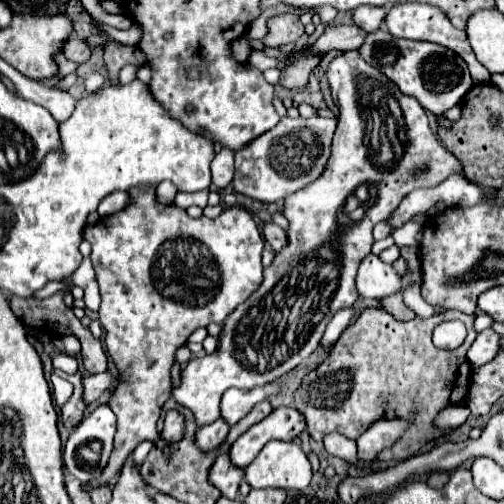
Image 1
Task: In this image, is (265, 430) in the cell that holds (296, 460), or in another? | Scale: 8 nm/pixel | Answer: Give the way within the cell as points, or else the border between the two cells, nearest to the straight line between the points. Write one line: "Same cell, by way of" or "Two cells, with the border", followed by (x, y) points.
Two cells, with the border (245, 468), (254, 462), (254, 459), (266, 443), (273, 440), (296, 441)

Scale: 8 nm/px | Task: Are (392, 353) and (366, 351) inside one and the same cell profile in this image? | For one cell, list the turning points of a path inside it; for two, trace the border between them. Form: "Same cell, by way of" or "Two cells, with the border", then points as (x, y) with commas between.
Same cell, by way of (379, 352)

